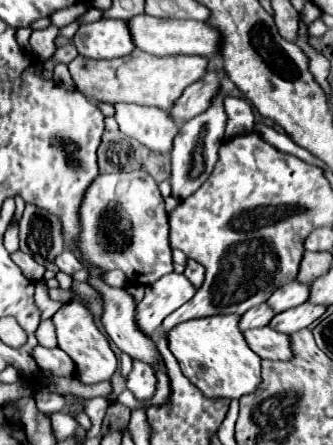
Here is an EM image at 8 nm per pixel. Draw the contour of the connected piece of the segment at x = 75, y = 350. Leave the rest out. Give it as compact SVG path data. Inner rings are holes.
M71 300L61 306L57 314L53 314L53 324L59 336L59 348L71 356L75 362L75 376L85 384L97 384L103 380L109 380L113 372L117 370L117 358L109 348L107 336L99 332L99 328L93 322L93 316L85 306L81 306L79 300Z

